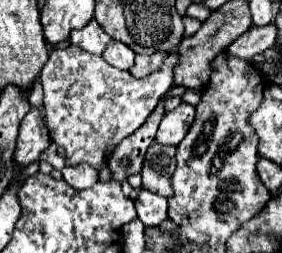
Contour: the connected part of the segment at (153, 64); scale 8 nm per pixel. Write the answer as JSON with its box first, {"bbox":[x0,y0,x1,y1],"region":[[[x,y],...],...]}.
{"bbox":[129,52,167,78],"region":[[[167,52],[151,54],[151,56],[135,56],[135,64],[129,68],[131,76],[145,78],[145,76],[153,74],[155,70],[159,70],[159,64],[163,64],[163,56],[167,56]]]}

